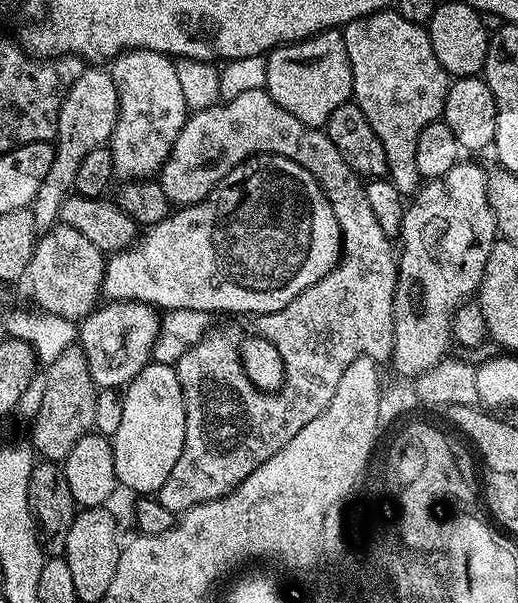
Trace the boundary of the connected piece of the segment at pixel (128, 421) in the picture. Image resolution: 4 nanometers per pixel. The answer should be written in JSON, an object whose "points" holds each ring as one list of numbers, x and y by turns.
{"points":[[150,363,135,375,135,379,124,386,123,420,119,423,119,431,112,437,113,454,115,455,115,475,122,486,134,489,137,495,156,495,159,487,167,483,167,475,171,475,171,467,175,467,179,459,179,451,183,451,183,435,185,434,185,404,183,391,179,387,176,368,172,365]]}

